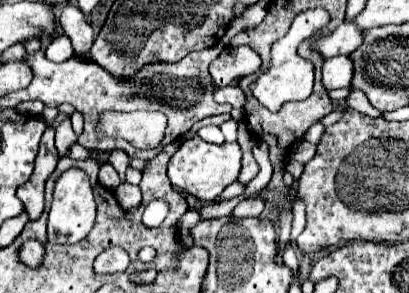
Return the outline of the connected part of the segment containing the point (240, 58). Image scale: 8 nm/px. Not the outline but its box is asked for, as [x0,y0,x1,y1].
[209,46,261,86]

